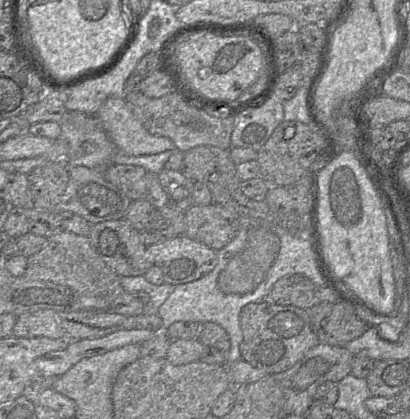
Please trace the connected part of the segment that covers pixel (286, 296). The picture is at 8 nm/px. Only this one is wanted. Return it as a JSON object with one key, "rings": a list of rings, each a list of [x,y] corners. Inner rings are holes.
{"rings":[[[291,274],[279,279],[263,299],[268,303],[308,309],[319,302],[316,285],[303,274]]]}

